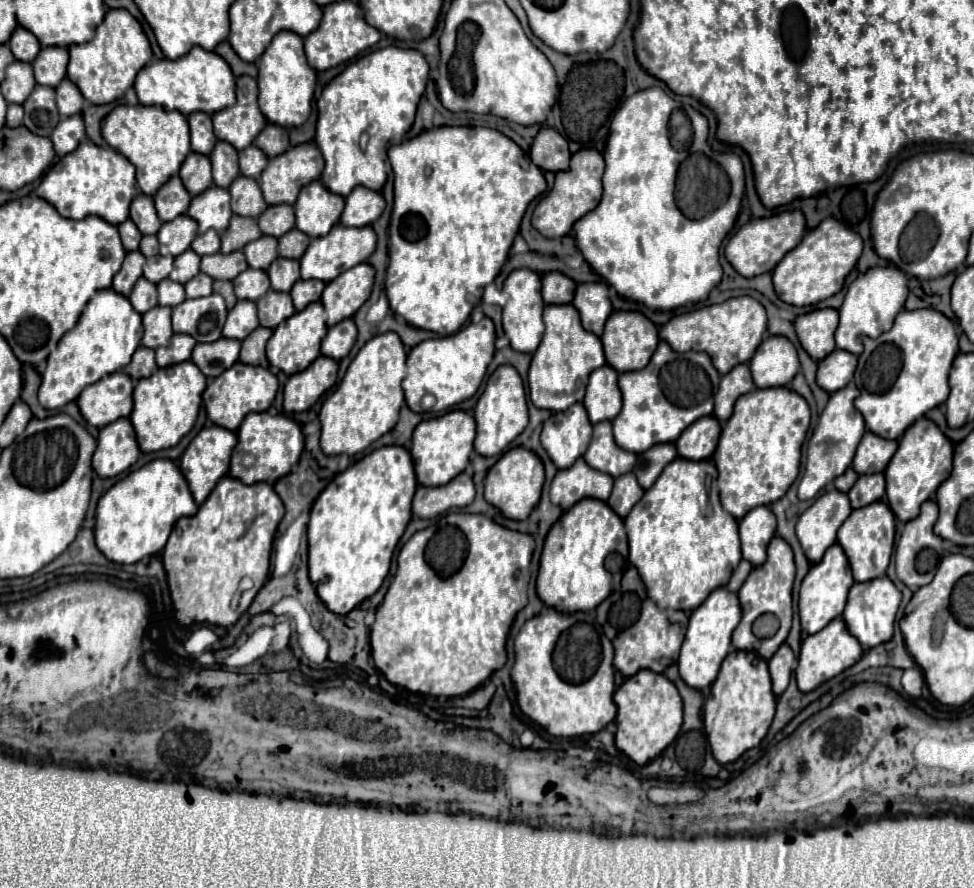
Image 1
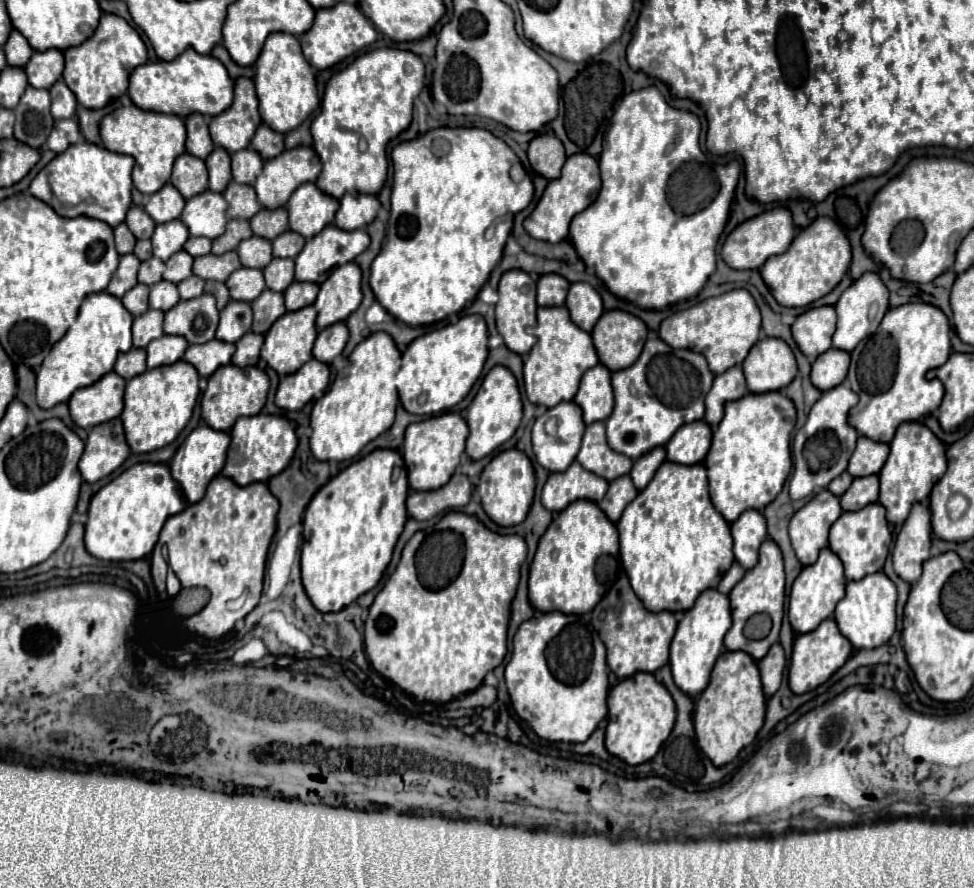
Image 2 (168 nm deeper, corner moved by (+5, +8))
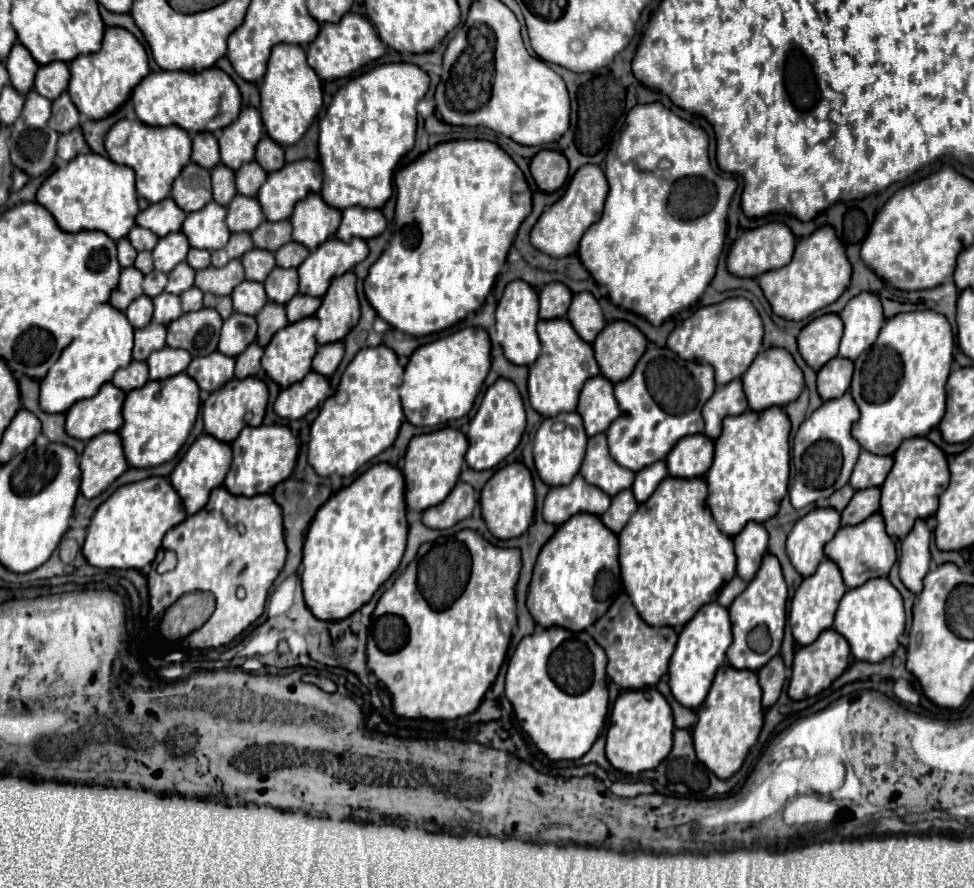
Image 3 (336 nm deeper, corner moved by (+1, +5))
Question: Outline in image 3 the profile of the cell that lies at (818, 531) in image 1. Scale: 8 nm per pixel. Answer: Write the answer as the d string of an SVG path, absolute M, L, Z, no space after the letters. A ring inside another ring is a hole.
M814 508L800 518L788 534L788 556L792 566L806 578L816 572L824 558L824 546L840 528L840 512L834 508Z

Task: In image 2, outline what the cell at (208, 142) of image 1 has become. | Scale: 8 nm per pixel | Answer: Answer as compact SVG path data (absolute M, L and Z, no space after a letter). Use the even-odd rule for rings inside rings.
M194 113L186 119L186 131L188 131L188 139L186 139L186 151L194 157L200 157L200 159L206 159L212 149L214 149L214 143L210 139L210 133L208 133L208 119L200 113Z

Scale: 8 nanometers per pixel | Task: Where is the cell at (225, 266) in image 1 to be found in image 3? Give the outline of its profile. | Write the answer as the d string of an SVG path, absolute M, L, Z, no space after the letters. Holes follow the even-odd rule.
M230 260L226 266L216 268L216 266L208 266L202 268L200 272L196 272L196 286L202 292L212 292L218 296L226 296L230 294L240 282L244 280L244 268L240 260Z

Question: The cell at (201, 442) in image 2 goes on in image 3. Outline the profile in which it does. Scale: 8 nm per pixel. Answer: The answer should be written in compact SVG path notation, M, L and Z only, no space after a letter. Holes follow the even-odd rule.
M202 434L184 454L184 458L176 464L174 472L170 474L170 484L174 486L174 490L180 494L184 508L188 514L196 514L200 508L204 508L204 504L208 502L208 496L214 488L222 486L224 476L228 472L232 464L232 448L228 442L220 442L214 436Z

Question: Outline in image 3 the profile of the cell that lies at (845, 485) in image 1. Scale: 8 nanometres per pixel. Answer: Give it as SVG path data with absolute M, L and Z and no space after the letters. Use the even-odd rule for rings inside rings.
M846 484L844 488L836 490L836 492L834 492L834 494L828 498L828 502L830 502L830 506L832 506L832 508L836 508L838 512L842 512L842 510L846 508L846 504L850 502L852 494L854 494L854 488L852 488L850 484Z

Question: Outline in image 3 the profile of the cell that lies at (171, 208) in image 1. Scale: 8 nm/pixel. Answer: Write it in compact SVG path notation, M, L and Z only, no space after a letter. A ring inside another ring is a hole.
M168 196L162 202L150 204L146 210L142 210L136 216L136 224L152 230L156 236L162 238L170 232L178 232L184 218L186 218L186 212Z

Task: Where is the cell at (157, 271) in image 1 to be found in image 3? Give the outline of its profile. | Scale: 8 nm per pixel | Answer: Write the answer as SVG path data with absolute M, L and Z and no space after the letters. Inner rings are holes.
M152 270L150 274L144 276L144 294L150 296L150 298L154 298L154 296L158 296L160 292L164 292L166 284L168 284L168 276L166 276L164 272Z

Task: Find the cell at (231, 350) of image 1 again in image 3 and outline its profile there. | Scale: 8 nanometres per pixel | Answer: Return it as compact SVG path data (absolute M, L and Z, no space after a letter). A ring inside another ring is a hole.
M212 352L208 356L194 358L186 370L202 390L212 392L234 378L234 358L224 356L222 352Z

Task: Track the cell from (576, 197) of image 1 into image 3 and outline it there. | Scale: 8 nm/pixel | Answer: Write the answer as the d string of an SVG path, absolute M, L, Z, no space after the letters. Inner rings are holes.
M584 164L584 168L580 168L572 176L564 196L558 202L554 202L550 208L546 208L542 216L538 218L538 222L534 224L530 232L532 244L540 252L548 256L556 256L556 258L574 254L578 250L578 242L582 234L588 230L590 224L594 224L602 216L606 194L608 194L608 182L606 182L604 170L596 164Z

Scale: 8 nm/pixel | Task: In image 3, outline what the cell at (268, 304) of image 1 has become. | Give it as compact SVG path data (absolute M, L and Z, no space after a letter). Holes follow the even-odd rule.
M266 302L264 308L256 314L256 320L258 320L258 344L260 346L266 346L276 334L276 330L288 324L284 304L276 304L276 302Z

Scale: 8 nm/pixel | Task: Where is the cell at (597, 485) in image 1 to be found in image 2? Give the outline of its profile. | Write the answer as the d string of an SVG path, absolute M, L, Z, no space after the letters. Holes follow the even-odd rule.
M574 461L564 473L552 473L548 477L542 489L542 505L552 513L560 513L578 499L598 503L606 491L608 481L588 473L578 461Z

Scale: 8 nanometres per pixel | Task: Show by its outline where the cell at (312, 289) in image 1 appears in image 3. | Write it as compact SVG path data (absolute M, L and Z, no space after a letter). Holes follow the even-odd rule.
M296 294L296 296L286 304L288 322L296 322L296 320L302 320L302 318L308 318L308 316L316 314L316 308L320 308L320 298Z

